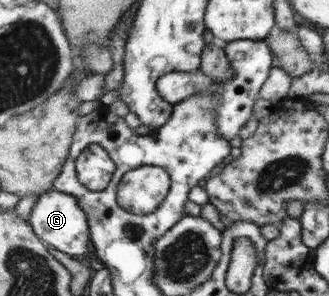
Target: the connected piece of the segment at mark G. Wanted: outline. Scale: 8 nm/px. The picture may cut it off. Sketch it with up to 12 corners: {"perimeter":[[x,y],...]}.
{"perimeter":[[53,188],[30,213],[34,232],[57,250],[95,253],[78,197]]}

